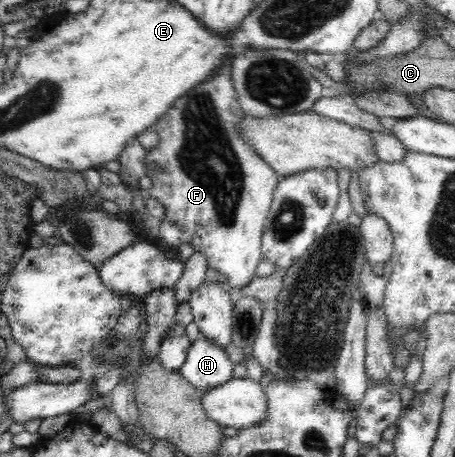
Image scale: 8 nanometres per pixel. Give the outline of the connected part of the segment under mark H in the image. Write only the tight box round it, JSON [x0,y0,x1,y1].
[180,334,233,393]

